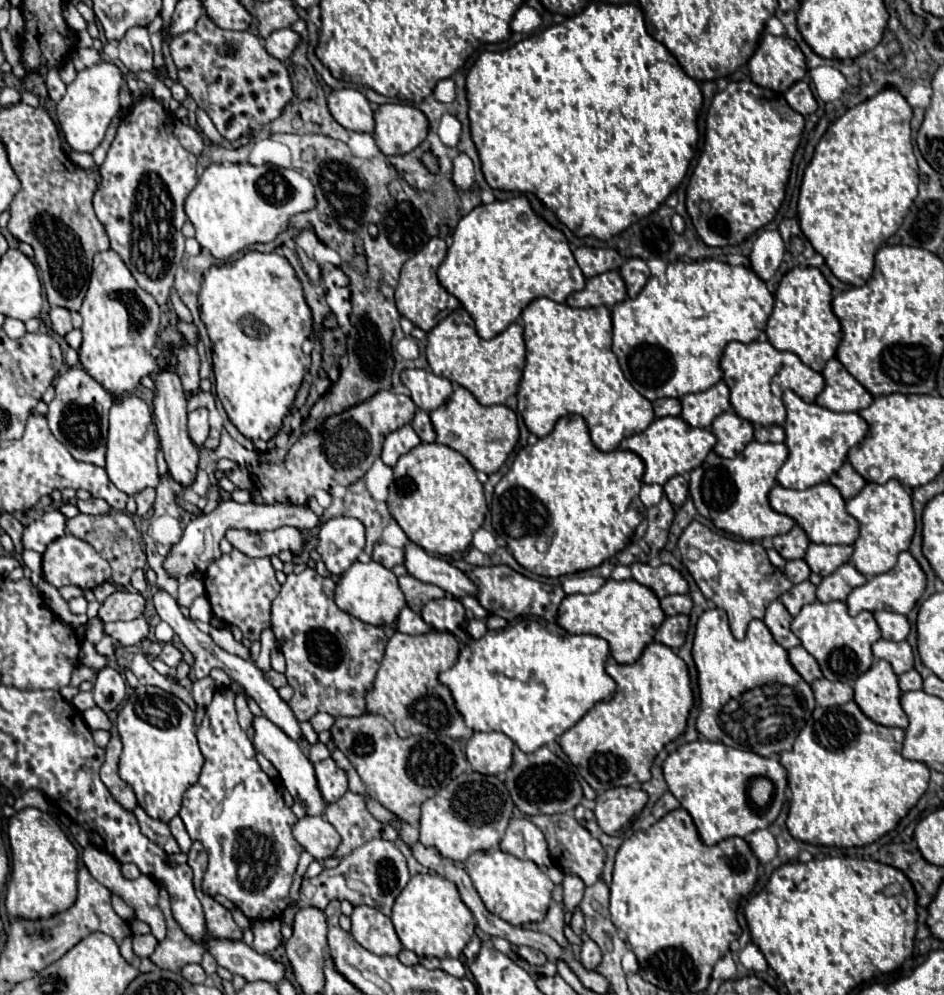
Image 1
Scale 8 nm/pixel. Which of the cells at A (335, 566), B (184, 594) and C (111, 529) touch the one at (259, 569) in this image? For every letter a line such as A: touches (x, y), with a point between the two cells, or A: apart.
A: apart
B: touches (204, 587)
C: apart

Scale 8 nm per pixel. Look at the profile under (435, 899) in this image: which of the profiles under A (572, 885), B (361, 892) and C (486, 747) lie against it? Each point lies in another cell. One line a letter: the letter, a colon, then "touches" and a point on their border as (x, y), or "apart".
A: apart
B: touches (399, 894)
C: apart

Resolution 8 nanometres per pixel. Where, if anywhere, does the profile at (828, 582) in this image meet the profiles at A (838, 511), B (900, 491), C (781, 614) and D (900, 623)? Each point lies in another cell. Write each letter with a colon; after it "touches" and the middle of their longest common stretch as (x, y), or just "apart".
A: apart
B: touches (857, 569)
C: apart
D: apart

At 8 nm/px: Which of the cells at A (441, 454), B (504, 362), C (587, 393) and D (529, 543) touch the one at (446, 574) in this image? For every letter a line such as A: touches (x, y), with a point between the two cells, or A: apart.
A: touches (426, 550)
B: apart
C: apart
D: apart

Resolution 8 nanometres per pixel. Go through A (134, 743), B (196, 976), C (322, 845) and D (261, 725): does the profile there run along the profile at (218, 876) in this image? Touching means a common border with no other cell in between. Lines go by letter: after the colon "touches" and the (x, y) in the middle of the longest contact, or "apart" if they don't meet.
A: touches (200, 772)
B: apart
C: touches (295, 838)
D: touches (254, 747)

